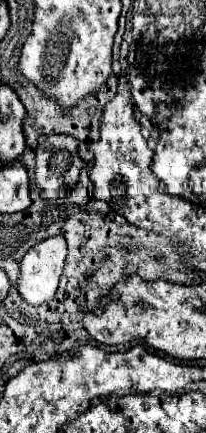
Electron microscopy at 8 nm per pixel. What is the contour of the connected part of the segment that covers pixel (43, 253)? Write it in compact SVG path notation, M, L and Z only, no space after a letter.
M50 237L34 245L22 257L16 289L28 305L42 305L54 299L58 291L58 279L64 269L64 259L64 237Z

